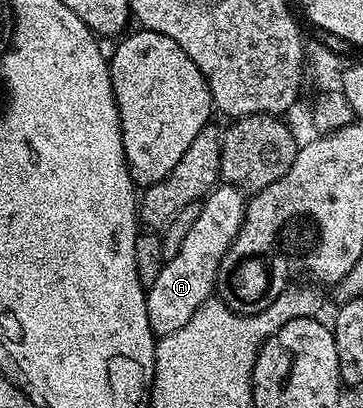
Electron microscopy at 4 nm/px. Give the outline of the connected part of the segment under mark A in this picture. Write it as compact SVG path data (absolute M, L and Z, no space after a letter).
M221 184L205 195L199 220L195 220L191 232L183 236L179 252L175 252L172 260L165 260L164 268L155 276L155 284L147 287L147 320L154 335L179 332L199 307L209 301L217 285L219 264L245 219L246 205L246 195L235 186Z

